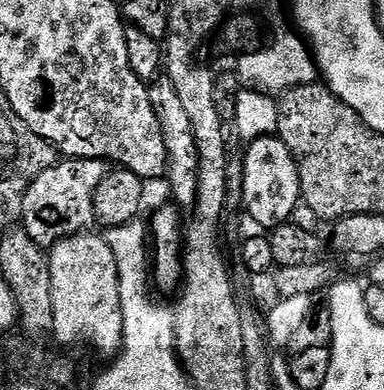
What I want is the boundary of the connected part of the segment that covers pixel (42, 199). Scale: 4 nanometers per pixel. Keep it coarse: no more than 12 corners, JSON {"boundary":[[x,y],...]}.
{"boundary":[[65,157],[35,177],[23,229],[40,247],[94,226],[103,159]]}

